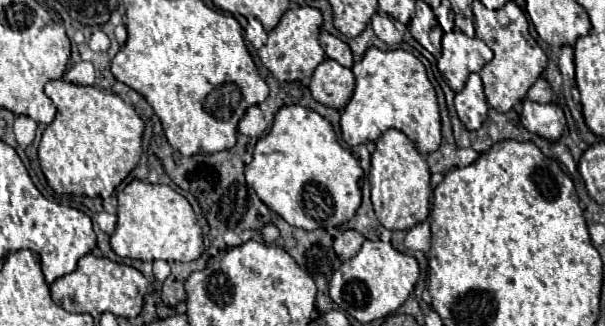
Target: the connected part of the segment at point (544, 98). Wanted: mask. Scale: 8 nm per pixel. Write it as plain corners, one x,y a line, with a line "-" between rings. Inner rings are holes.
539,77
533,83
533,87
527,91
527,99
535,101
535,103
549,103
553,99
553,89
543,77

